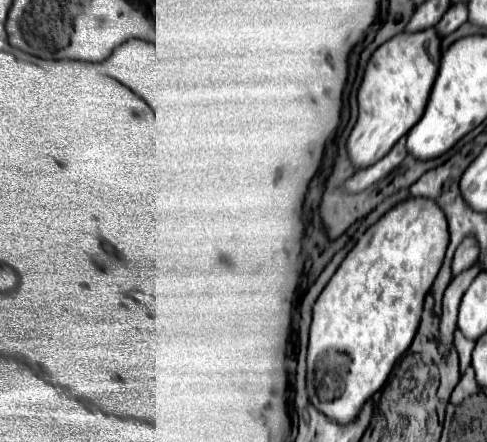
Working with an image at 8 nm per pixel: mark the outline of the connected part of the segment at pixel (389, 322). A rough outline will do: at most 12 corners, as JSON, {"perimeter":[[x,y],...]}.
{"perimeter":[[407,198],[313,306],[309,402],[355,420],[417,332],[449,244]]}

